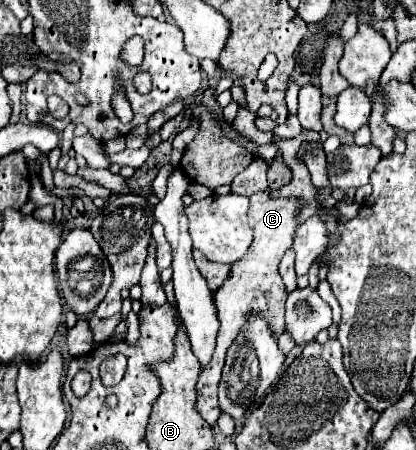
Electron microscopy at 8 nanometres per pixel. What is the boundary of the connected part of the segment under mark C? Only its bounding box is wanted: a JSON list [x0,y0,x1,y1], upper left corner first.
[196,191,302,425]

